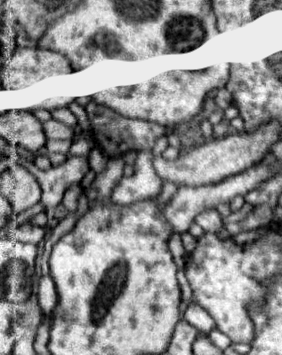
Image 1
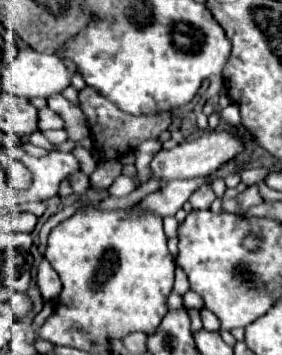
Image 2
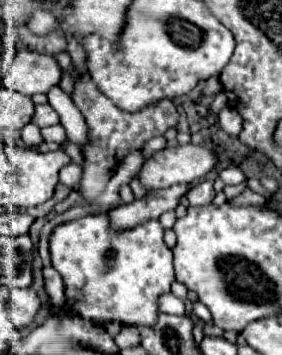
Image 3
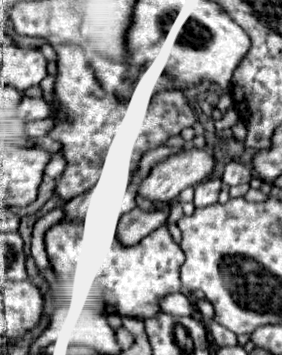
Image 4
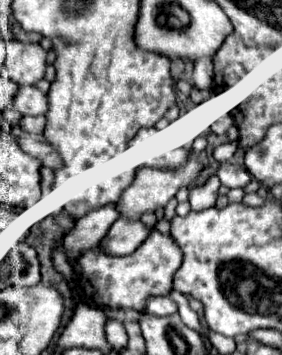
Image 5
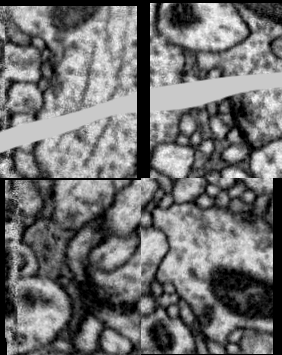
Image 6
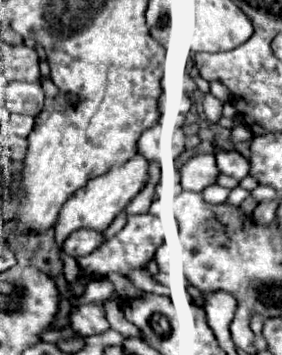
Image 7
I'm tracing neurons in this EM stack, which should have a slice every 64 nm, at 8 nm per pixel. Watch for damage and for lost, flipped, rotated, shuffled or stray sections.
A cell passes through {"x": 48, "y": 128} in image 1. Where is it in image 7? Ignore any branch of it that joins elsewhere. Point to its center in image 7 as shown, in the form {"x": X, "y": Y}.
{"x": 24, "y": 97}

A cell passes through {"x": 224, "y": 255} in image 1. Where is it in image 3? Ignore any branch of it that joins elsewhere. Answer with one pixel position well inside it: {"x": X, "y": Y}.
{"x": 243, "y": 262}

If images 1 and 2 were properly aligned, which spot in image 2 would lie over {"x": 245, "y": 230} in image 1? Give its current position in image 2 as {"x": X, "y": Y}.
{"x": 240, "y": 211}

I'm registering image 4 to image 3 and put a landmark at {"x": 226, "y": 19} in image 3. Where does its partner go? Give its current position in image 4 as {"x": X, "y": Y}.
{"x": 239, "y": 23}

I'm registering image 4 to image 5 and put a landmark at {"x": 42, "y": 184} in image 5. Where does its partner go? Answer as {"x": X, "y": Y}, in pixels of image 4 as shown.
{"x": 36, "y": 186}

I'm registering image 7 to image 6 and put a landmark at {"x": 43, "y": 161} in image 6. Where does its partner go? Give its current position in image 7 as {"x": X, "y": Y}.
{"x": 41, "y": 147}

